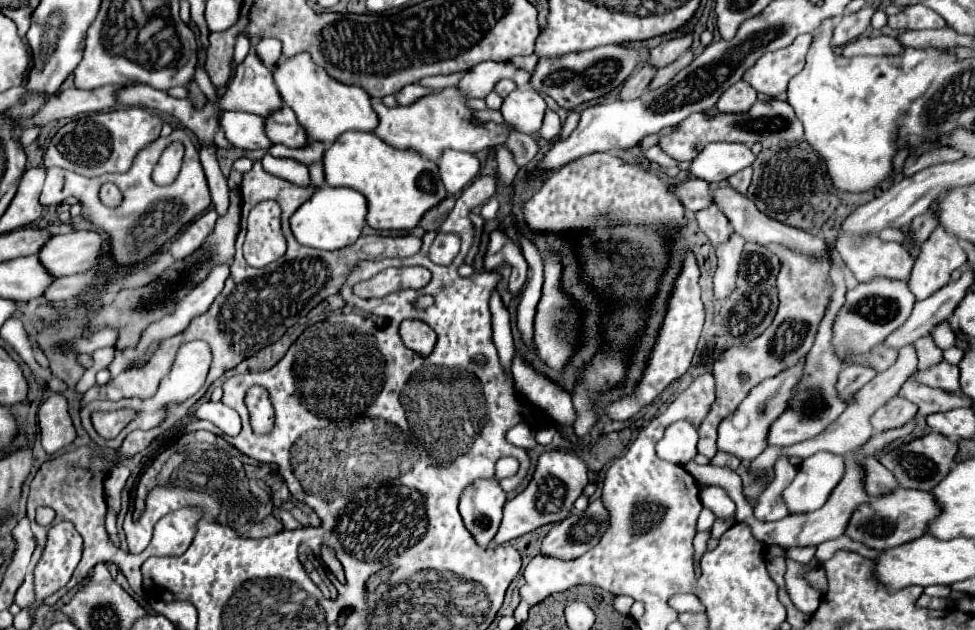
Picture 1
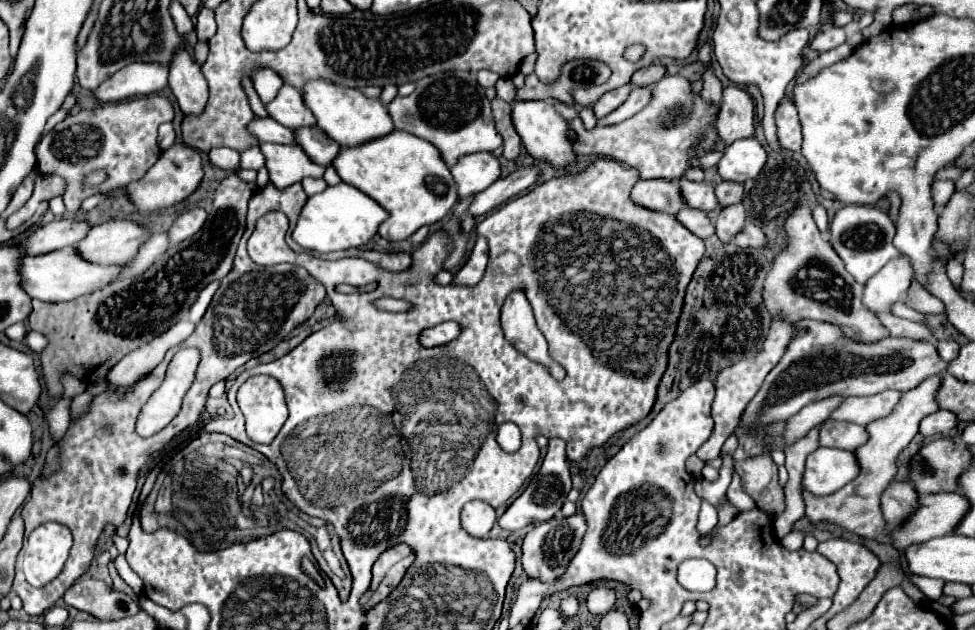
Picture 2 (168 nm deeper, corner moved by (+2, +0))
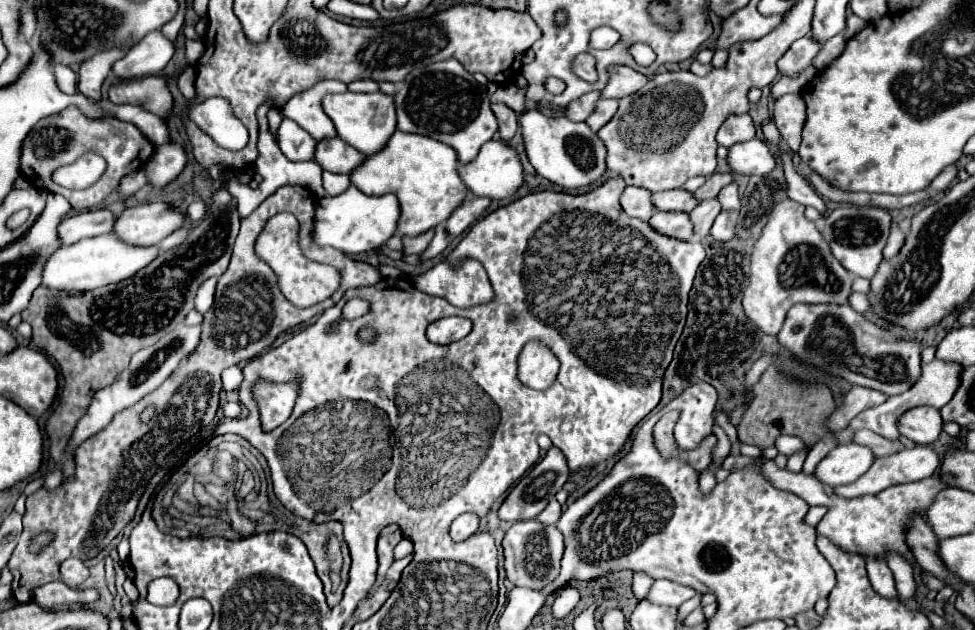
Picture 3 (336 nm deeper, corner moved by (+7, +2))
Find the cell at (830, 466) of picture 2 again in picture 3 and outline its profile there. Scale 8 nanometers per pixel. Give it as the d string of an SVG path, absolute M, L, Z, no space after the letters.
M847 443L835 447L819 465L815 475L829 487L857 481L873 465L875 455L865 445Z

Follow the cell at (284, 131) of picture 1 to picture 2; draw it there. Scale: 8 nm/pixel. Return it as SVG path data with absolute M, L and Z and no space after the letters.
M300 127L294 129L294 135L296 135L296 143L304 149L304 153L314 163L320 163L324 167L328 167L340 151L340 145L332 141L328 135L324 135L324 131L320 131L318 127Z

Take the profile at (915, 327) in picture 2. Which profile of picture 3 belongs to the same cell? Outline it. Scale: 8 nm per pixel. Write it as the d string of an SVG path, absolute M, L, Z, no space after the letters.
M851 293L851 299L849 299L849 305L857 311L857 313L865 313L869 311L869 303L867 303L867 297L863 293Z

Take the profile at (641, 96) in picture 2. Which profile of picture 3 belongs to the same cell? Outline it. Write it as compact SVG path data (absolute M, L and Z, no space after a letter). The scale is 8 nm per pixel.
M599 99L597 105L595 105L595 111L587 117L587 125L593 129L593 131L599 131L605 123L611 121L611 117L617 113L617 101L615 99Z

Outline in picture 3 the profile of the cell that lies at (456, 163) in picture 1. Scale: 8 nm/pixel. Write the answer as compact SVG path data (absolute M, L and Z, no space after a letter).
M501 139L487 141L481 147L481 151L479 151L475 161L459 167L459 175L461 175L463 183L467 185L467 189L473 195L489 197L489 199L507 199L507 197L515 195L521 189L523 181L525 181L525 173L523 173L523 165L521 165L519 153L509 143L505 143Z

